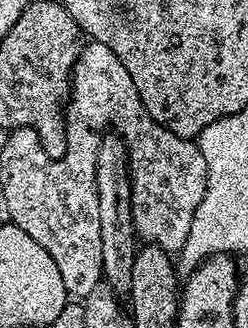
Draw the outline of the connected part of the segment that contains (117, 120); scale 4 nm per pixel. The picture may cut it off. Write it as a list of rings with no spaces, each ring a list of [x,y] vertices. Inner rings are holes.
[[[91,40],[80,51],[79,59],[75,62],[73,80],[74,103],[91,104],[91,108],[66,109],[65,115],[71,125],[67,130],[67,140],[75,140],[75,152],[67,152],[75,164],[79,164],[79,200],[75,200],[75,232],[67,232],[71,240],[67,240],[67,248],[59,248],[55,244],[55,232],[47,228],[43,232],[43,224],[39,224],[39,232],[30,232],[29,238],[39,236],[43,240],[43,249],[50,254],[53,262],[57,264],[57,270],[61,272],[61,282],[65,282],[65,290],[68,297],[82,298],[89,294],[89,290],[96,288],[103,280],[103,263],[101,262],[101,222],[97,210],[97,194],[95,193],[95,149],[99,146],[103,124],[112,124],[114,131],[122,136],[127,146],[127,159],[131,165],[131,213],[135,223],[135,234],[140,241],[154,242],[158,248],[164,248],[166,252],[175,254],[182,249],[183,244],[189,238],[189,226],[193,226],[193,214],[197,206],[207,193],[207,159],[201,154],[198,143],[195,140],[182,140],[177,134],[173,134],[165,126],[161,126],[145,110],[141,98],[137,94],[137,86],[133,86],[133,78],[129,78],[129,70],[121,66],[121,58],[109,50],[101,42]]]

